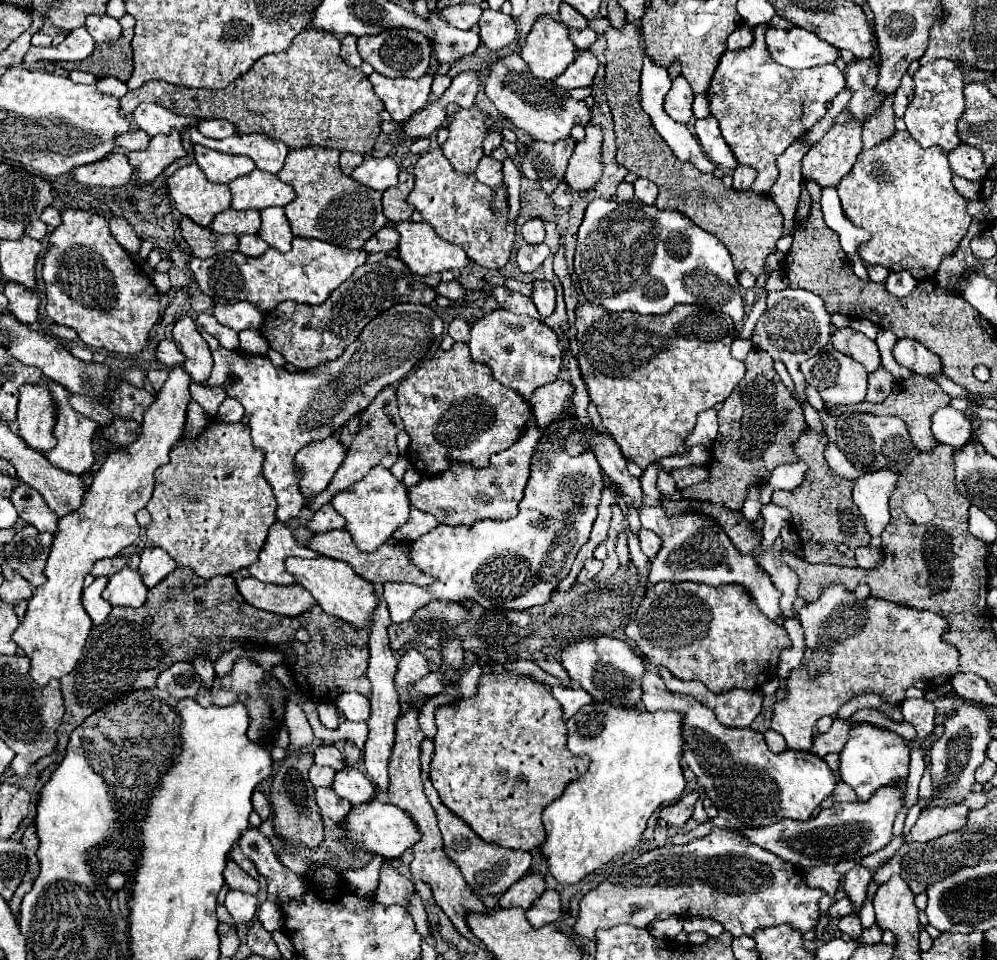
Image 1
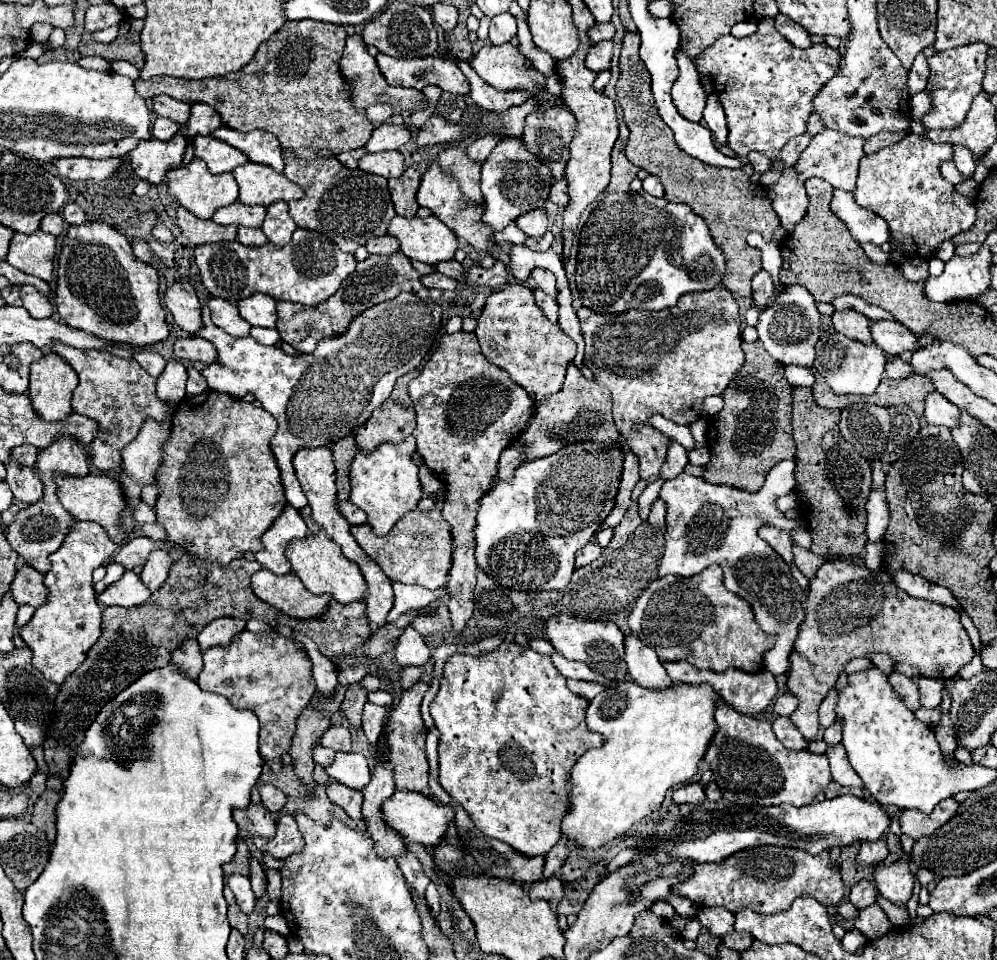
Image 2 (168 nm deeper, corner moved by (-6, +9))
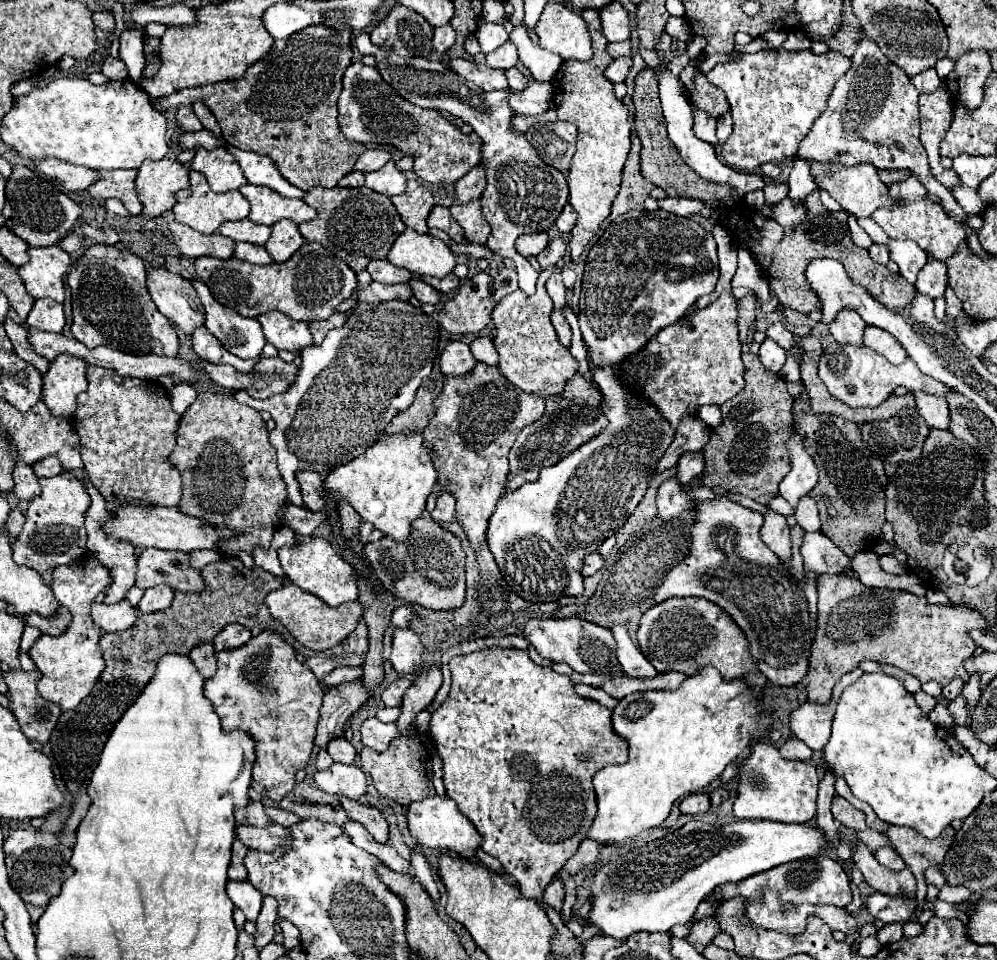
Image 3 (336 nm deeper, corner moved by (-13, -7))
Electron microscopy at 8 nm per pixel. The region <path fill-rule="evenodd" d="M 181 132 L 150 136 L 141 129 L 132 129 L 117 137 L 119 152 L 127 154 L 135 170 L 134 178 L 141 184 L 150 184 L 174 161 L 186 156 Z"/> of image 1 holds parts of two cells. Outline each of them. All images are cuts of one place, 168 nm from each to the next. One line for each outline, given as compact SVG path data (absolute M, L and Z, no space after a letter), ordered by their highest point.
M132 129L117 137L116 143L119 145L119 152L129 154L132 151L147 149L152 139L153 136L141 131L141 129Z
M181 132L169 135L158 134L150 140L149 147L127 154L128 161L135 170L134 178L141 184L150 184L158 178L174 161L186 156Z

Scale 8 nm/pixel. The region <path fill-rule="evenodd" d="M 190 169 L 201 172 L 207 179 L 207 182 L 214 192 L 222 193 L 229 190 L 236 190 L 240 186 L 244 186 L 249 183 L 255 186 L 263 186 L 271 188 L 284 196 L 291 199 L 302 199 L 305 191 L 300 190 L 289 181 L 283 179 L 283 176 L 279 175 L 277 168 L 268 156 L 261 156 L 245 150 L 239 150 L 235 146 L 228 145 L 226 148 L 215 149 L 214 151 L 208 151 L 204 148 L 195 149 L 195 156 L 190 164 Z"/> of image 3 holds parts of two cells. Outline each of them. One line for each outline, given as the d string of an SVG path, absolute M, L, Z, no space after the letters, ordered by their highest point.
M231 145L226 146L226 149L234 156L235 163L239 164L247 183L271 188L285 198L302 199L306 194L304 190L300 190L283 179L283 176L279 175L275 164L272 163L271 159L268 159L268 156L239 150L239 148Z
M226 148L214 151L195 149L195 156L189 167L201 172L210 188L217 193L236 190L247 184L239 164L235 163L234 156Z

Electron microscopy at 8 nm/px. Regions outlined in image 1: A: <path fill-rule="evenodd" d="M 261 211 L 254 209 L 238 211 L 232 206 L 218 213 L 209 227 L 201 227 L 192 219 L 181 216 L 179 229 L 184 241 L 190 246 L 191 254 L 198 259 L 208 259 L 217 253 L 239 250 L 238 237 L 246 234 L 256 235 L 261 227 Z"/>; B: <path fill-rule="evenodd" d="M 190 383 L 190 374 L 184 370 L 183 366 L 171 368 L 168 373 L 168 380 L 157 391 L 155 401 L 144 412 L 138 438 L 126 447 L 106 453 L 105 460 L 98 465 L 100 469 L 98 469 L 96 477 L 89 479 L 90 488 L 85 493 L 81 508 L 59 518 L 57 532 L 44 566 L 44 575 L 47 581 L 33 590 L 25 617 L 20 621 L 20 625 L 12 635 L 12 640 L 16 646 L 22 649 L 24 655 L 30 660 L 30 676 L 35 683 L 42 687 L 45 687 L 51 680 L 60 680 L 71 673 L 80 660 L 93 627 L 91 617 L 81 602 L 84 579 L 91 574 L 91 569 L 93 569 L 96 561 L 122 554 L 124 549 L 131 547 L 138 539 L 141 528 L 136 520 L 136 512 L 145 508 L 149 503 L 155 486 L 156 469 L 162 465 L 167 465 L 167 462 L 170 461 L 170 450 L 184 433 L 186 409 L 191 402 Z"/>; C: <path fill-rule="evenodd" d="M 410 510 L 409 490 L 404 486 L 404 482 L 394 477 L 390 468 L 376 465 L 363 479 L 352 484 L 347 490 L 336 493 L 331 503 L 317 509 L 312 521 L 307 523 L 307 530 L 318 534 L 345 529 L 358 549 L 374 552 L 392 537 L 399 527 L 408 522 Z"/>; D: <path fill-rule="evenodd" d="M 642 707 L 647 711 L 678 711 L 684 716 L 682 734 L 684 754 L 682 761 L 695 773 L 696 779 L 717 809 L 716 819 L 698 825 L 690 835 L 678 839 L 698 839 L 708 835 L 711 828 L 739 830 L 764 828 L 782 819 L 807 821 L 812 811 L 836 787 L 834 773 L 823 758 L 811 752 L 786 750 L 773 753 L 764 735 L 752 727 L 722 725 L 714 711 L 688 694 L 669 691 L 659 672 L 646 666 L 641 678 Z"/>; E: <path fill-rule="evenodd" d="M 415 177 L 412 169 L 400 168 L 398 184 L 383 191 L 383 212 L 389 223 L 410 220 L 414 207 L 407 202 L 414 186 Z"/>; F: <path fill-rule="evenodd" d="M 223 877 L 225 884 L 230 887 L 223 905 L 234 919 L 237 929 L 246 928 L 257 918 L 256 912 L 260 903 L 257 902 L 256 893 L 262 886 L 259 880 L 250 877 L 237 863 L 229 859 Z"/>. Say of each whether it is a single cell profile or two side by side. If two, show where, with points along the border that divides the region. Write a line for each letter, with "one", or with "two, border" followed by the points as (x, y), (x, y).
A: two, border (208, 227), (220, 234), (228, 233), (238, 236)
B: one
C: two, border (331, 503), (333, 508), (345, 520), (345, 528)
D: one
E: one
F: two, border (230, 890), (242, 890), (250, 892), (255, 896)

